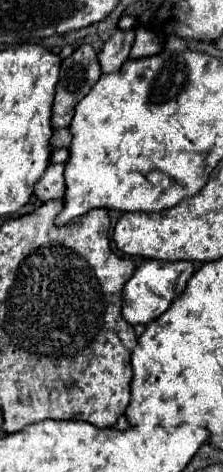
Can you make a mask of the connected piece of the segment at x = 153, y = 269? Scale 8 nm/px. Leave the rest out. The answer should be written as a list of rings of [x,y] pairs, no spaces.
[[[145,260],[131,280],[125,284],[123,290],[123,308],[121,314],[129,324],[149,324],[155,318],[159,318],[175,298],[179,298],[193,276],[193,264],[191,262],[161,262],[161,260]]]

